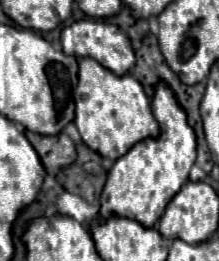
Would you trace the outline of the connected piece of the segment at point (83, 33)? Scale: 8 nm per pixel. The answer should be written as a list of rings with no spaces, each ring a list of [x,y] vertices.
[[[103,20],[73,22],[71,26],[67,26],[61,32],[61,44],[63,44],[63,52],[67,52],[67,56],[77,56],[77,58],[91,56],[93,60],[99,60],[99,64],[103,64],[105,68],[109,68],[117,76],[127,74],[135,66],[135,54],[133,54],[129,38],[121,32],[119,26],[103,22]]]

